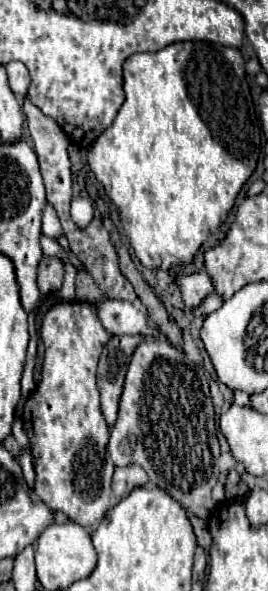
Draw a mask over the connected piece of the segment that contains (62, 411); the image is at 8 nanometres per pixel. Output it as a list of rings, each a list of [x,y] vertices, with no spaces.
[[[61,302],[53,306],[41,324],[45,360],[41,382],[31,392],[23,410],[23,426],[31,440],[37,472],[35,494],[51,508],[63,512],[81,526],[99,524],[111,506],[113,464],[107,464],[109,426],[99,408],[95,384],[97,360],[109,334],[87,302]]]

